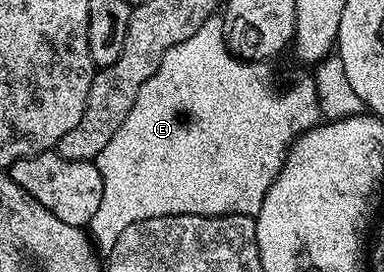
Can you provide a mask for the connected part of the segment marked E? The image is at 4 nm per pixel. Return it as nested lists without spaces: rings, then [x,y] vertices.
[[[213,16],[190,36],[190,40],[182,40],[182,44],[174,44],[162,56],[162,64],[158,64],[158,72],[142,84],[142,89],[138,91],[138,100],[134,100],[134,108],[130,108],[130,113],[126,115],[126,120],[122,120],[118,132],[114,132],[107,143],[106,148],[96,157],[96,167],[102,176],[102,201],[98,204],[98,212],[94,212],[90,223],[90,237],[101,251],[107,252],[114,248],[114,240],[130,228],[138,220],[150,220],[154,216],[178,216],[179,214],[197,214],[198,216],[222,216],[223,214],[246,214],[254,216],[262,208],[262,200],[266,200],[266,192],[270,192],[270,184],[278,176],[280,169],[284,167],[284,162],[288,159],[288,149],[292,147],[295,139],[301,134],[312,129],[321,121],[322,115],[319,108],[318,92],[315,91],[315,80],[312,76],[300,78],[293,86],[288,86],[285,90],[276,90],[272,83],[272,70],[268,62],[242,62],[228,50],[228,45],[224,43],[224,19],[220,16]]]

